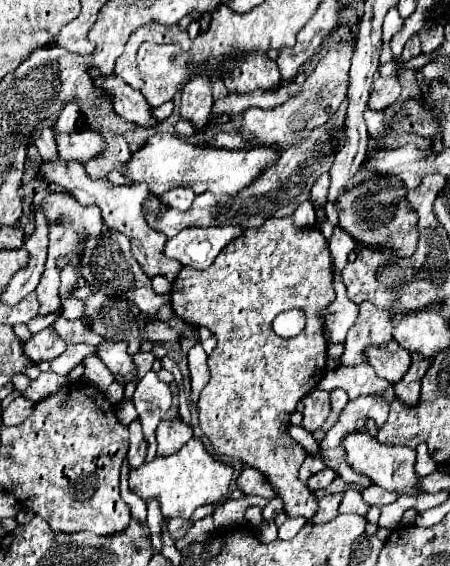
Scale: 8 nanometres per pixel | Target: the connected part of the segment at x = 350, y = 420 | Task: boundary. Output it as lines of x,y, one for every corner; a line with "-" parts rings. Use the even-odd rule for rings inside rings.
379,394
359,396
351,402
347,402
347,406
341,414
341,420
321,440
321,444
319,444
321,450
331,450
331,448
341,446
343,438
349,432
361,430
365,426
365,420
369,420
369,418
373,418
377,426
381,426
387,420
387,414
389,414
389,402

